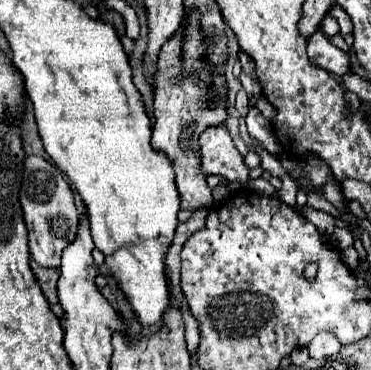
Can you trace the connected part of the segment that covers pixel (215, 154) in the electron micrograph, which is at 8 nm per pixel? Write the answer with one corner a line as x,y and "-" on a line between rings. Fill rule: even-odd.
224,125
208,127
200,139
200,167
202,173
220,175
226,181
248,181
248,167
244,165
244,157
232,143
228,129

